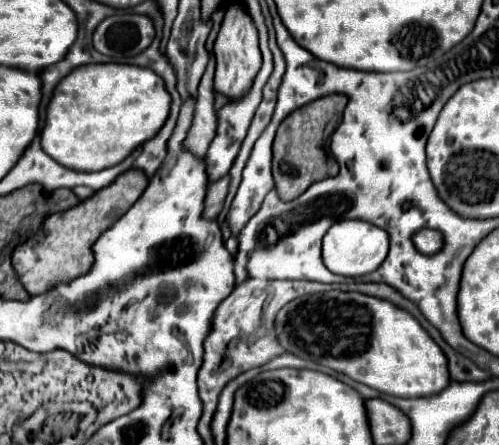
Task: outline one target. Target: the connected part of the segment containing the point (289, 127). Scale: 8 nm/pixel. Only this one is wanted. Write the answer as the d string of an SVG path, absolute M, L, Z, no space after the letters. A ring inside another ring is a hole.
M340 93L326 95L296 109L280 123L276 139L274 139L272 175L274 175L278 197L282 201L292 201L300 197L312 183L330 177L328 173L330 151L328 151L326 137L334 129L334 125L338 125L346 103L348 103L346 95L340 95Z

